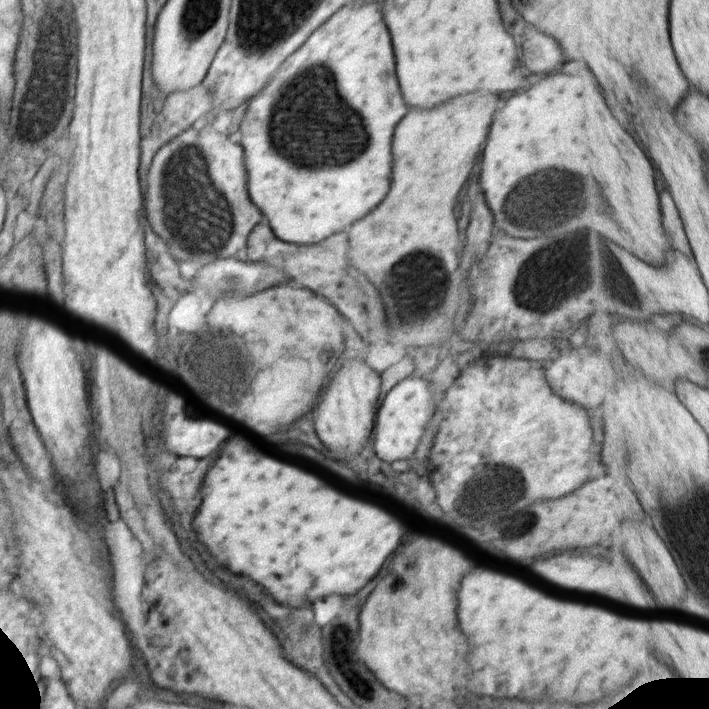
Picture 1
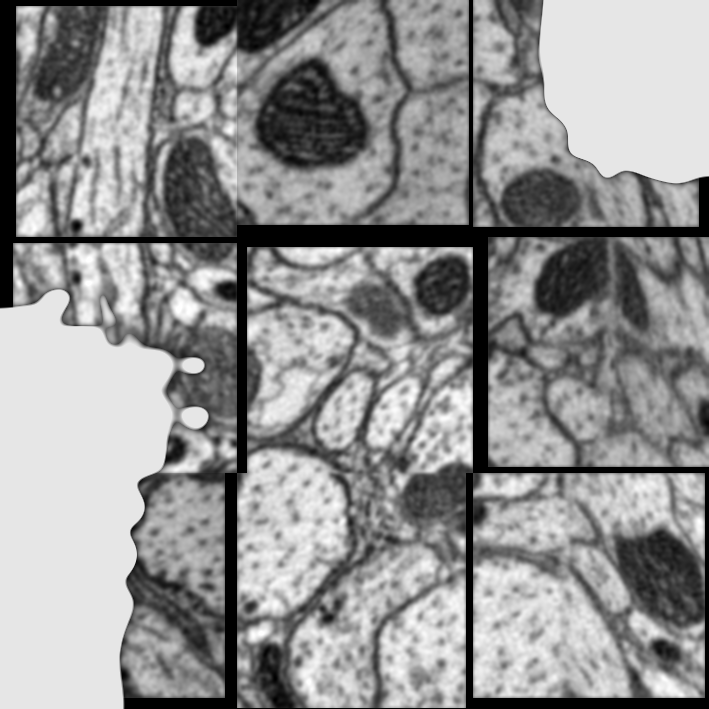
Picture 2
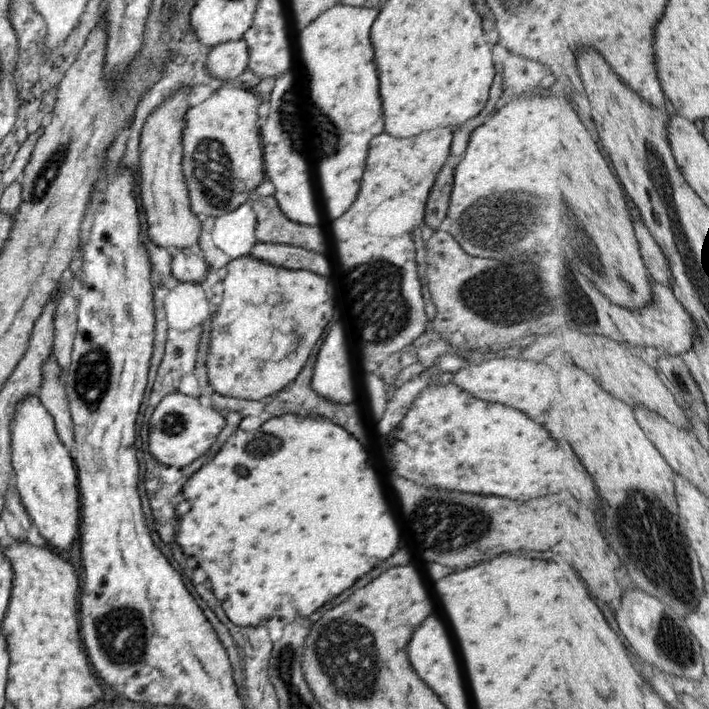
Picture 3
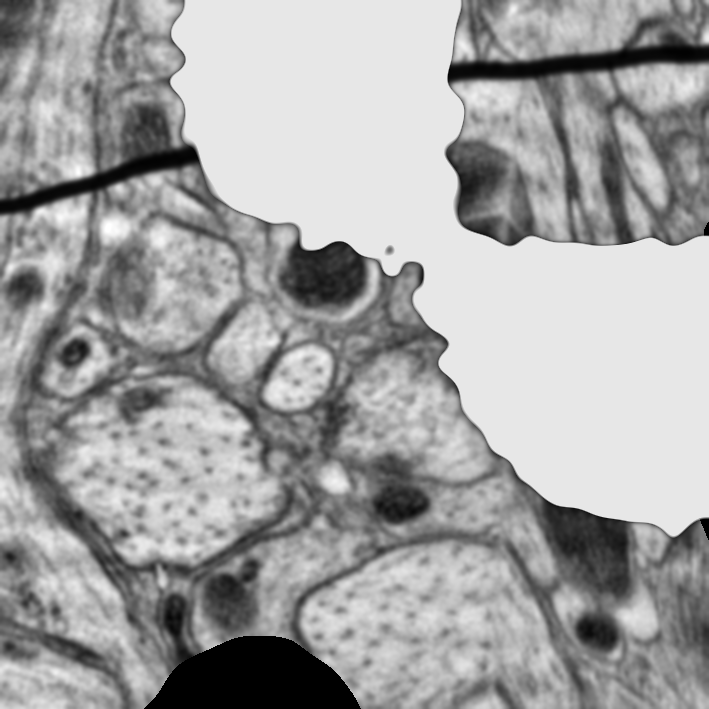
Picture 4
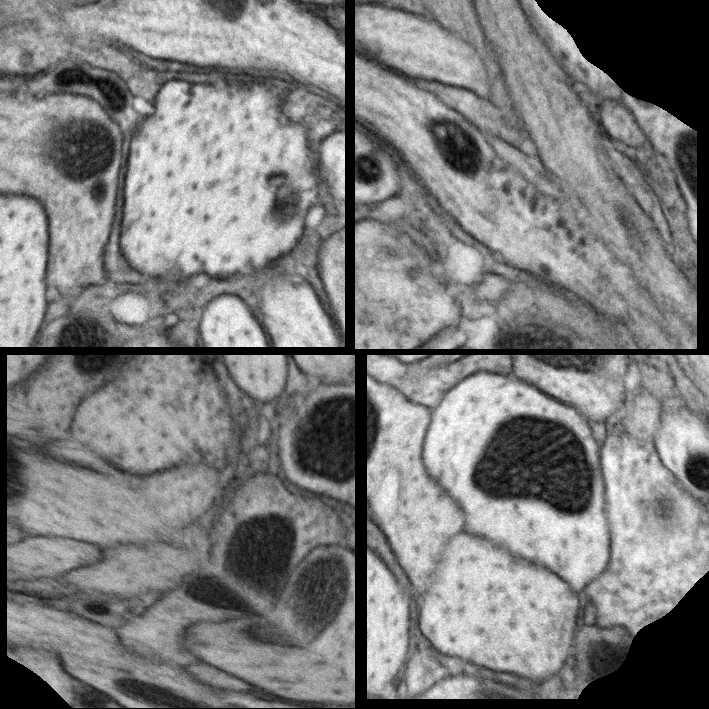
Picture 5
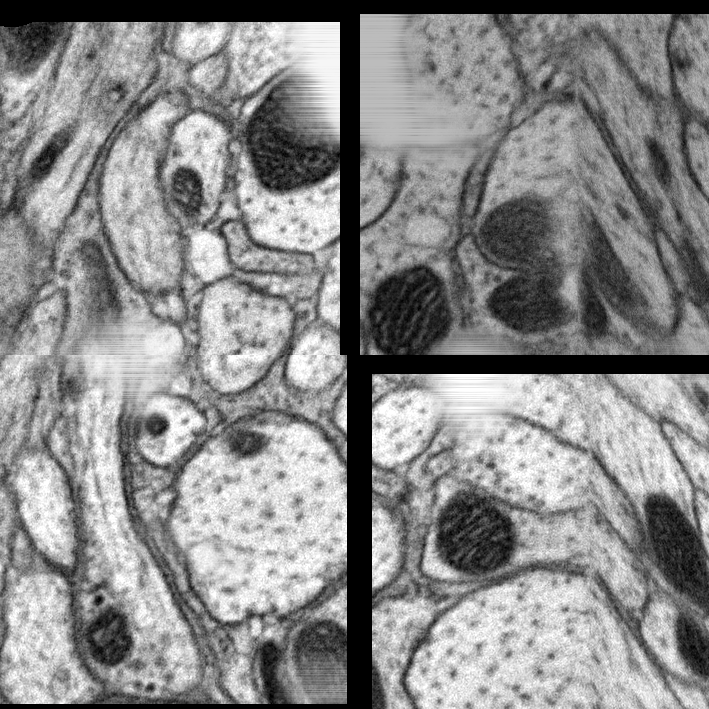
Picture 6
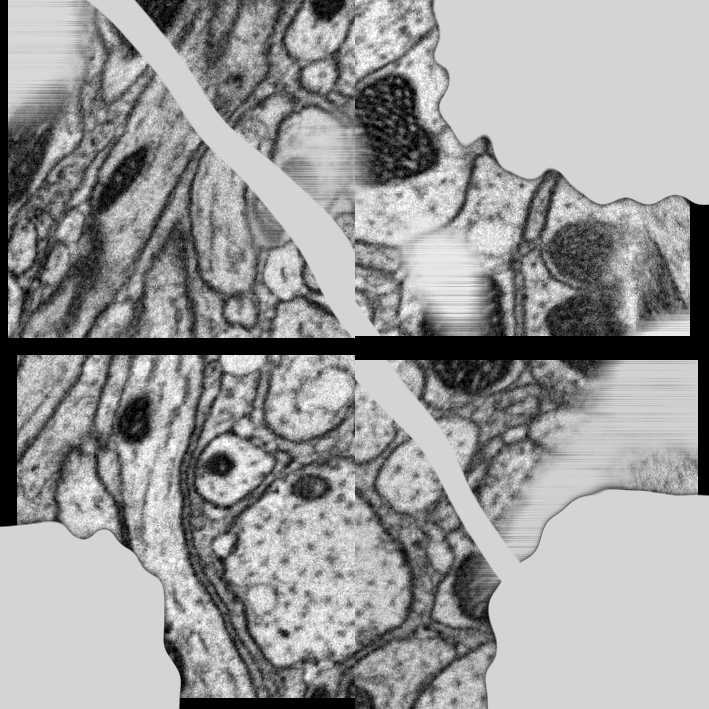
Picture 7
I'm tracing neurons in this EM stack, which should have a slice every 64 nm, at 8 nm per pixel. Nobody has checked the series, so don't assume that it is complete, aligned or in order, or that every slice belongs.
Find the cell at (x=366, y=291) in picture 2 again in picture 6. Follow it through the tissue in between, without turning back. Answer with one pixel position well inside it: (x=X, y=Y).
(x=245, y=254)

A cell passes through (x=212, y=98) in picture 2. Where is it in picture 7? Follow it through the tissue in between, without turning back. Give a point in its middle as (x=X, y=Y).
(x=320, y=78)

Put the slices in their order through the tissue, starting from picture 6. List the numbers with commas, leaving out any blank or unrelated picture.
6, 7, 3, 5, 4, 1, 2

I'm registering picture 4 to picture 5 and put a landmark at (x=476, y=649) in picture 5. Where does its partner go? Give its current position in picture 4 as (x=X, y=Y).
(x=462, y=29)

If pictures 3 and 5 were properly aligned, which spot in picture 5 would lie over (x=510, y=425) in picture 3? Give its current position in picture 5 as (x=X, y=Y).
(x=153, y=451)

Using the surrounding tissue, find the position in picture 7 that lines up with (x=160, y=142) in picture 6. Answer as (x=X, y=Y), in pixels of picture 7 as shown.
(x=275, y=133)

